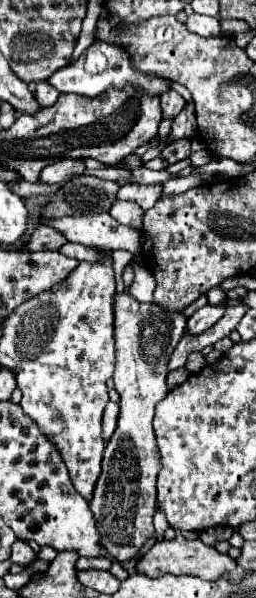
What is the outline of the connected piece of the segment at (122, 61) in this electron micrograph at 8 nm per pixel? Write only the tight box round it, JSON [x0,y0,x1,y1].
[49,40,171,98]

